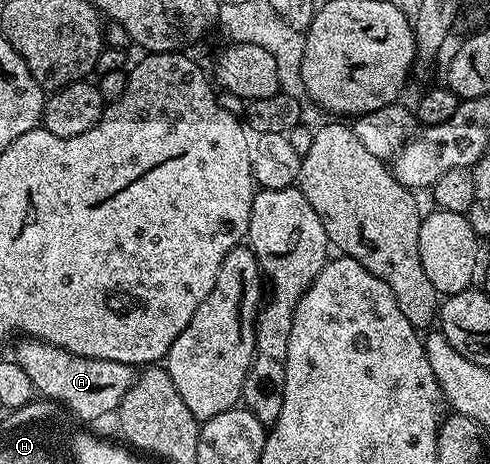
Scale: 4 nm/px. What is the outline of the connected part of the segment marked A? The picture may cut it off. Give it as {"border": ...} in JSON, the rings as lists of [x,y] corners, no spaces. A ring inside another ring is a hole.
{"border":[[[24,337],[22,341],[17,361],[25,368],[29,380],[33,380],[36,392],[44,399],[58,403],[64,411],[72,410],[87,422],[106,414],[114,415],[137,373],[134,366],[126,366],[117,360],[77,356],[65,348],[42,342],[40,338]]]}

